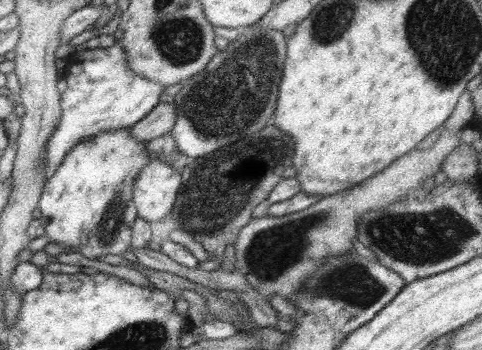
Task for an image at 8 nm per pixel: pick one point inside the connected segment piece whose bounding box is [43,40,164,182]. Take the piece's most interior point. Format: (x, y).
(102, 93)

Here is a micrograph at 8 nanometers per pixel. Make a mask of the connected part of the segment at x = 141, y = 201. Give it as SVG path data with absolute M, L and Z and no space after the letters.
M151 159L133 181L136 216L148 223L163 220L173 209L179 185L179 169L173 170L162 161Z

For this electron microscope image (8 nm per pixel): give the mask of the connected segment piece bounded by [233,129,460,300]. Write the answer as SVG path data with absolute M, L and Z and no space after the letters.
M442 129L433 145L417 151L413 148L398 156L381 172L373 174L361 184L353 186L348 194L335 193L325 196L319 202L285 216L261 216L251 218L245 227L239 230L234 242L234 268L243 273L245 280L269 300L273 294L279 294L284 300L294 293L300 284L318 267L325 257L342 255L355 250L353 241L357 238L356 220L369 212L385 208L387 204L405 198L411 188L421 188L427 178L441 170L444 156L460 143L459 132Z

